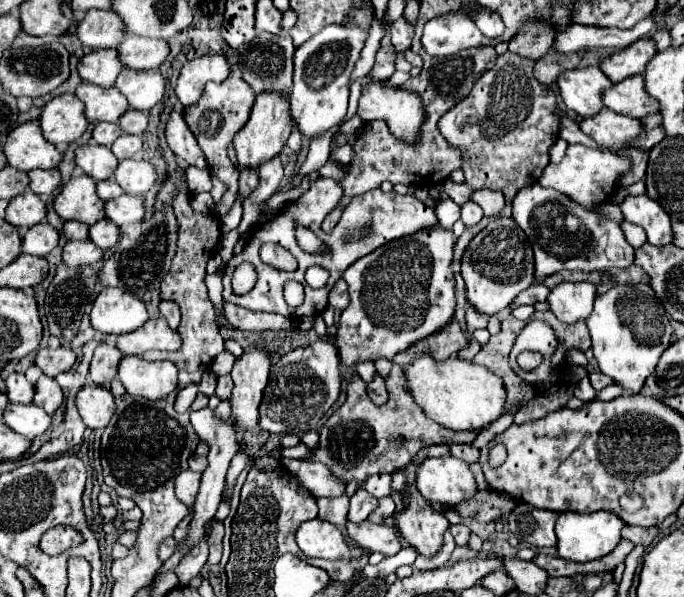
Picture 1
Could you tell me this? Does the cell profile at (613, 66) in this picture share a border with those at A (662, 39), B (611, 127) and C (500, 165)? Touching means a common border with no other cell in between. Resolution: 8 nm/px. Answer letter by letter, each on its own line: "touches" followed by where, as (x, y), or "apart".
A: touches (654, 43)
B: apart
C: apart

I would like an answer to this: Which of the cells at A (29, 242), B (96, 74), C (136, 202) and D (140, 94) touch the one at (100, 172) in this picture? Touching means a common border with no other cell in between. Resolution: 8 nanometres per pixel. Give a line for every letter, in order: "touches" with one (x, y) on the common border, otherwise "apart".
A: apart
B: apart
C: apart
D: apart

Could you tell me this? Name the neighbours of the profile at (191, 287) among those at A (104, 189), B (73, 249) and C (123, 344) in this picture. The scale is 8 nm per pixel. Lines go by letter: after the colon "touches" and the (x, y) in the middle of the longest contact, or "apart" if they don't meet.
A: apart
B: apart
C: touches (180, 339)

